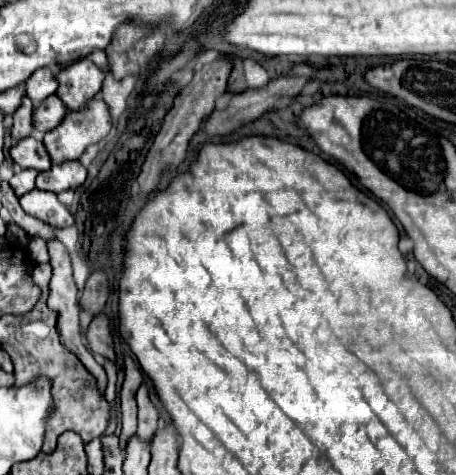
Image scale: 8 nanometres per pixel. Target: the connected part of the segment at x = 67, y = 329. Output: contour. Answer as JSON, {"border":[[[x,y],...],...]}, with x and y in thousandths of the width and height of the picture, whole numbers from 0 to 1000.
{"border":[[[105,505],[105,535],[110,535],[110,560],[114,560],[114,589],[110,589],[110,623],[105,623],[105,644],[110,653],[127,657],[127,703],[132,703],[132,720],[145,737],[154,737],[158,745],[171,749],[171,758],[211,792],[215,800],[215,817],[228,825],[232,817],[232,783],[228,775],[206,758],[202,741],[184,728],[180,712],[175,712],[175,640],[171,640],[171,606],[158,589],[158,560],[154,560],[154,539],[149,526],[140,522],[136,509],[127,505]]]}

